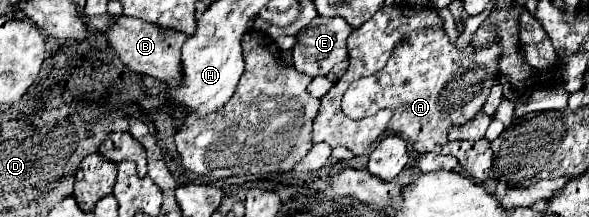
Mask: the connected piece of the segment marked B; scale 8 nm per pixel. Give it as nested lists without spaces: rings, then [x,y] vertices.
[[[111,16],[111,28],[105,30],[105,38],[109,46],[117,52],[119,60],[137,74],[147,74],[157,80],[163,80],[167,84],[179,84],[181,74],[181,46],[185,42],[185,34],[177,30],[163,30],[159,26],[153,26],[149,22],[129,18],[129,16]]]

